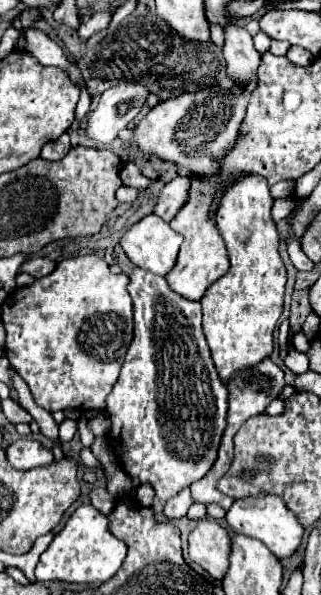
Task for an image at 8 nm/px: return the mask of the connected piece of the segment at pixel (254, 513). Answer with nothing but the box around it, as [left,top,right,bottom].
[227,494,303,558]

